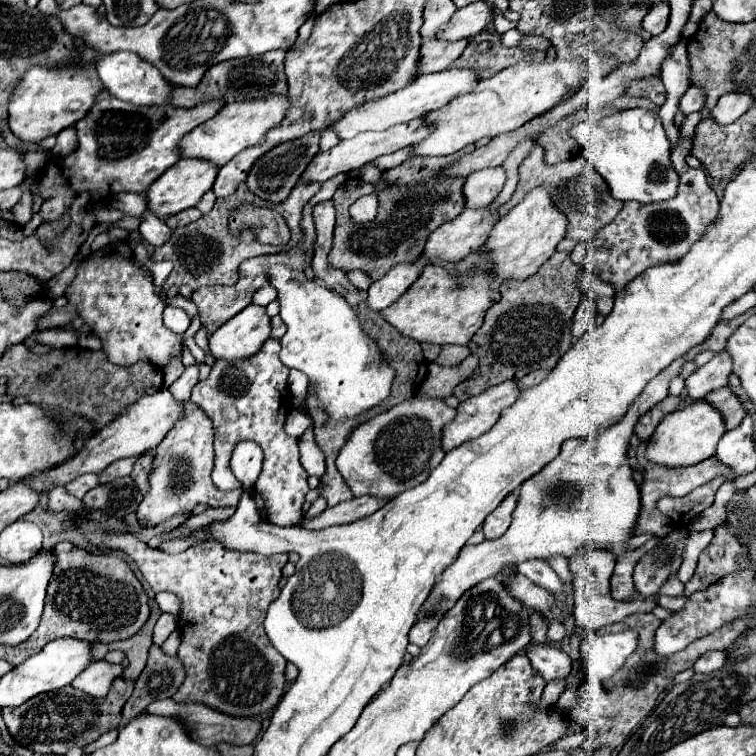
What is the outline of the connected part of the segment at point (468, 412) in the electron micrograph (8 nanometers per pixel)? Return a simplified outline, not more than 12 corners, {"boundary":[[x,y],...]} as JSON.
{"boundary":[[516,381],[486,389],[458,405],[444,427],[444,451],[492,429],[516,403]]}

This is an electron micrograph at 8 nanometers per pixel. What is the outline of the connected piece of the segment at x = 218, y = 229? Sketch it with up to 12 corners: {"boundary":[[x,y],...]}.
{"boundary":[[218,199],[210,213],[154,249],[174,269],[166,287],[234,285],[248,257],[286,251],[232,235],[228,213],[250,201]]}

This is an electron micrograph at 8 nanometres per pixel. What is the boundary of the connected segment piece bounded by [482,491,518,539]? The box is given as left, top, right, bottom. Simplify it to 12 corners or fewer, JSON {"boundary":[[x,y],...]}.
{"boundary":[[518,491],[508,495],[482,525],[486,539],[498,539],[512,523]]}

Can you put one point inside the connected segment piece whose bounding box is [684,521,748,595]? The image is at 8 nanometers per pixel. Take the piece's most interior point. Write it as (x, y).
(720, 558)

